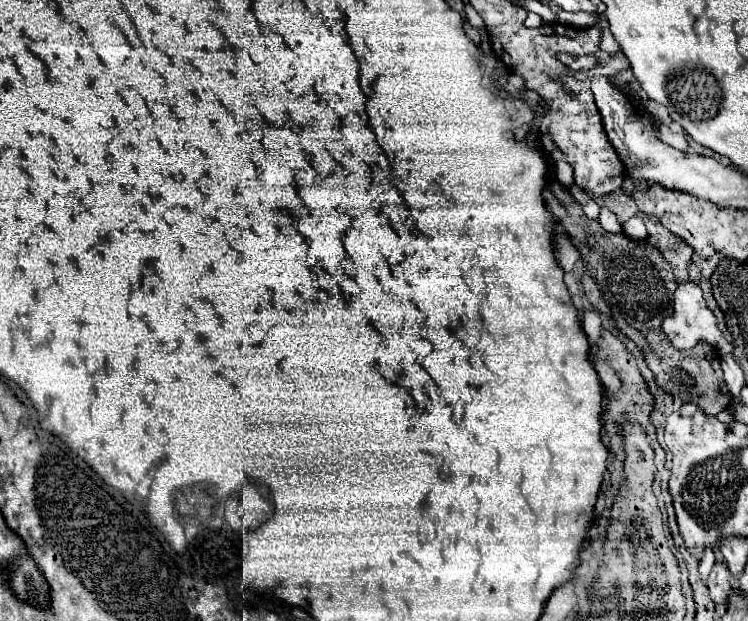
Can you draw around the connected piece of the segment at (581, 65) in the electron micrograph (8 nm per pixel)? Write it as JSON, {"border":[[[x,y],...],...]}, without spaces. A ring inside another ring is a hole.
{"border":[[[588,57],[588,59],[564,59],[562,61],[568,69],[572,71],[590,71],[596,67],[596,57]]]}

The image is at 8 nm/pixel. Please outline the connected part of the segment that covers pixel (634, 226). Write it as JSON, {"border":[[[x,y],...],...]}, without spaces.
{"border":[[[630,217],[626,223],[624,223],[624,233],[632,239],[646,239],[648,233],[646,233],[646,227],[642,223],[642,217]]]}

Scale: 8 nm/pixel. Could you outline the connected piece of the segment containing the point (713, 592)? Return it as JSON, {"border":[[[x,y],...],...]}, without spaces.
{"border":[[[716,561],[716,565],[712,567],[710,577],[706,579],[708,589],[710,589],[710,597],[714,603],[718,605],[726,605],[728,603],[728,593],[732,591],[732,577],[730,571],[726,569],[726,565],[722,561]]]}

